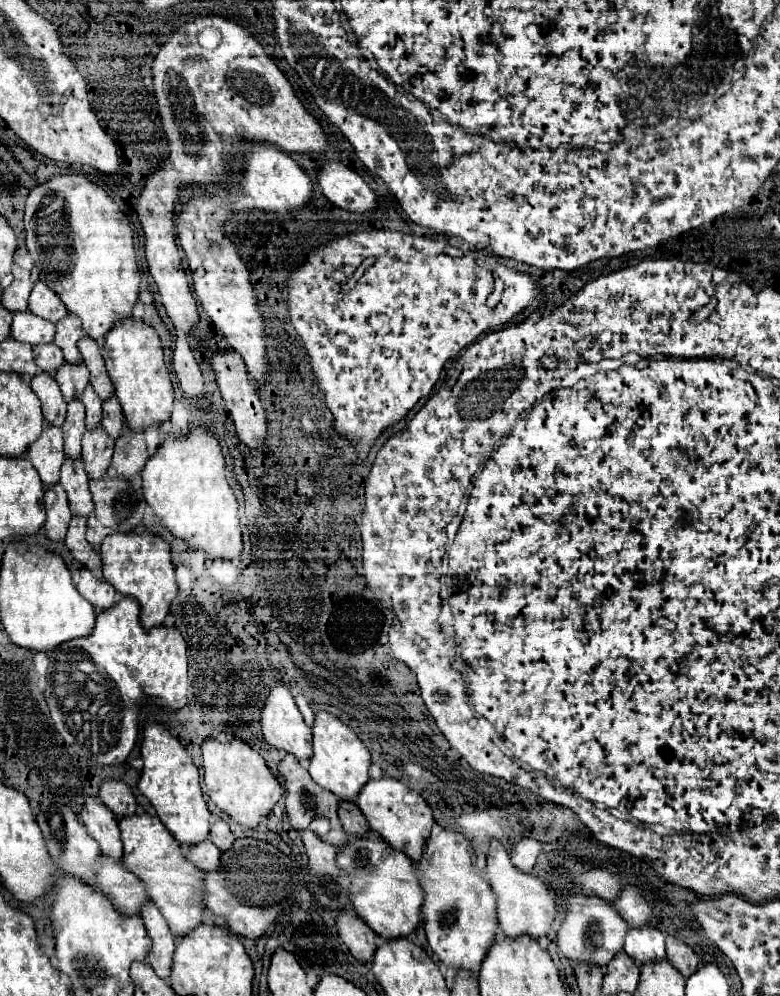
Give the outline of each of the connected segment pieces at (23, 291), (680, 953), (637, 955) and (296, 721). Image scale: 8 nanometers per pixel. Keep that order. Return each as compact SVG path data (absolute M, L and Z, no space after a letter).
M13 266L13 276L13 282L3 290L3 306L11 312L17 312L27 308L27 298L33 288L33 282L29 270L23 270L19 266Z
M667 936L667 960L687 978L689 972L697 970L699 956L693 952L691 946L679 942L675 936Z
M653 926L629 928L625 936L625 952L639 964L665 958L665 934Z
M281 680L271 686L271 692L261 710L263 738L299 760L311 756L311 728L305 724L289 686Z

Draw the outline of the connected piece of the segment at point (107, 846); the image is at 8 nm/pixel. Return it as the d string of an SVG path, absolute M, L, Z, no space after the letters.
M85 798L79 816L87 832L99 842L103 854L111 858L121 858L123 844L119 838L119 826L113 812L109 812L109 808L105 808L105 804L101 804L99 798Z

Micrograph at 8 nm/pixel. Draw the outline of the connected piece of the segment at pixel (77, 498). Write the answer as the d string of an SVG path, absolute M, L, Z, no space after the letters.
M65 458L59 482L67 492L73 514L87 516L93 510L93 500L89 492L89 478L85 472L83 458Z

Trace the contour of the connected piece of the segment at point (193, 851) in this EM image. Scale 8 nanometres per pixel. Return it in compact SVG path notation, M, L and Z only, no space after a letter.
M207 838L203 840L203 844L197 844L193 848L183 848L185 858L191 860L197 868L201 870L217 870L219 868L219 848Z

